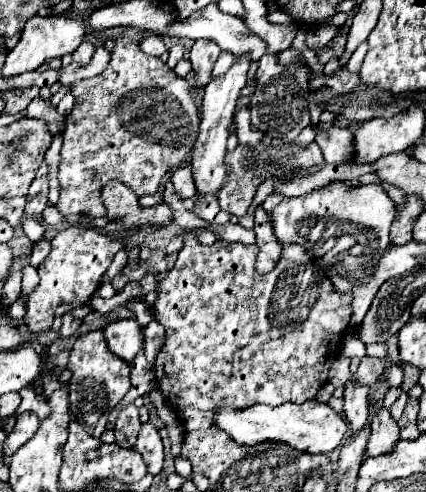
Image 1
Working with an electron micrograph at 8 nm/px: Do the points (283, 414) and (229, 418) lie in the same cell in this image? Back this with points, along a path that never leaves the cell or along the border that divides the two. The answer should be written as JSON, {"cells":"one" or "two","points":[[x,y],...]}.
{"cells":"one","points":[[256,417]]}

